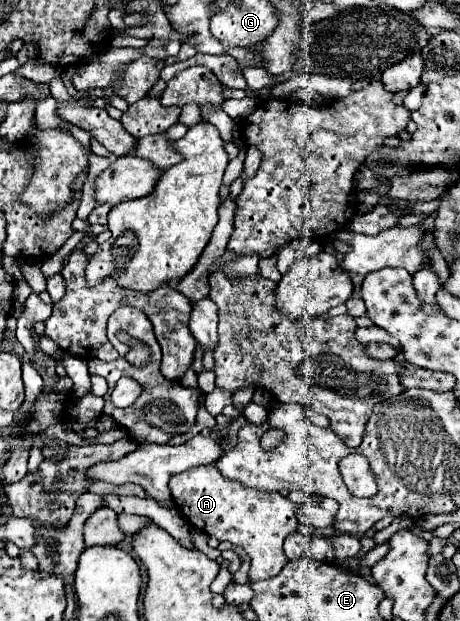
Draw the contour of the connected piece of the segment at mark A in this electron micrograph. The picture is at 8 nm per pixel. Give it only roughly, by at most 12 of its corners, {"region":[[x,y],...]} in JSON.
{"region":[[216,465],[172,475],[192,527],[250,557],[252,581],[288,563],[298,505],[224,479]]}

